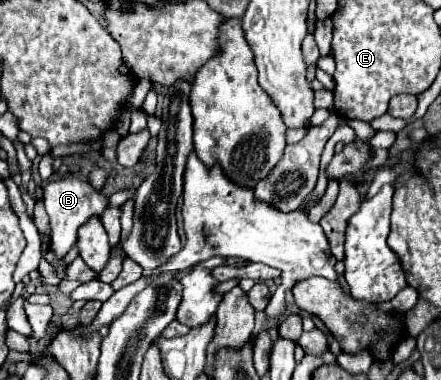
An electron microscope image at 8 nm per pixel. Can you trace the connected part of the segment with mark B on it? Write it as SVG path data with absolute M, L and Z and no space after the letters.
M61 177L55 181L49 181L43 187L45 197L45 209L51 217L51 237L53 237L53 251L57 259L63 259L65 253L75 245L77 241L77 229L89 221L93 215L101 215L109 203L109 197L91 189L89 183L81 181L79 177Z

